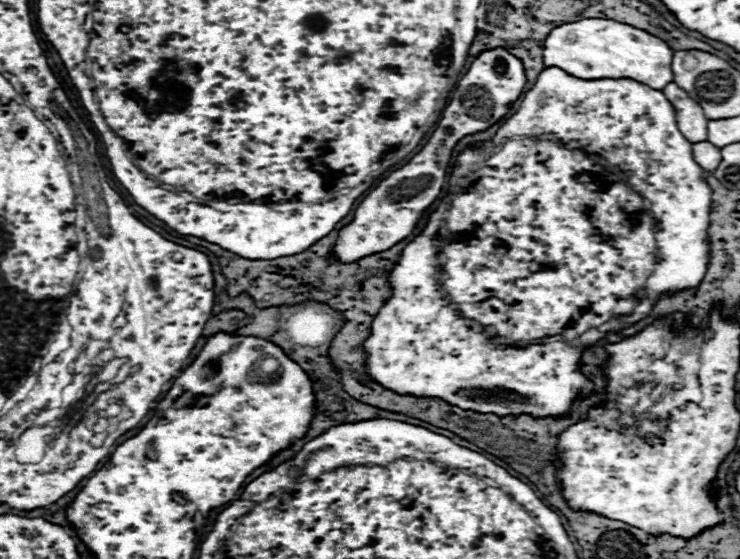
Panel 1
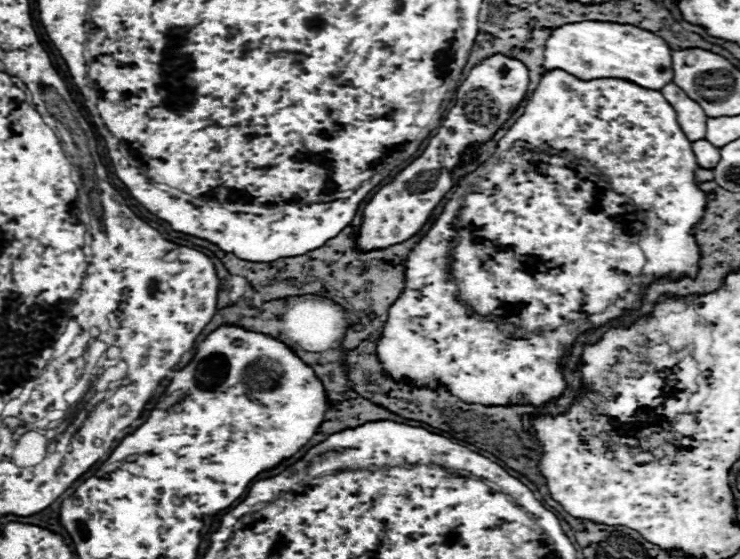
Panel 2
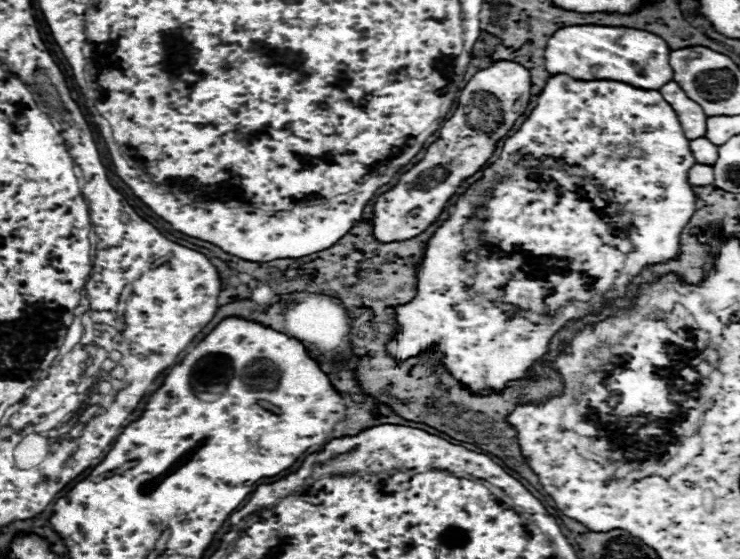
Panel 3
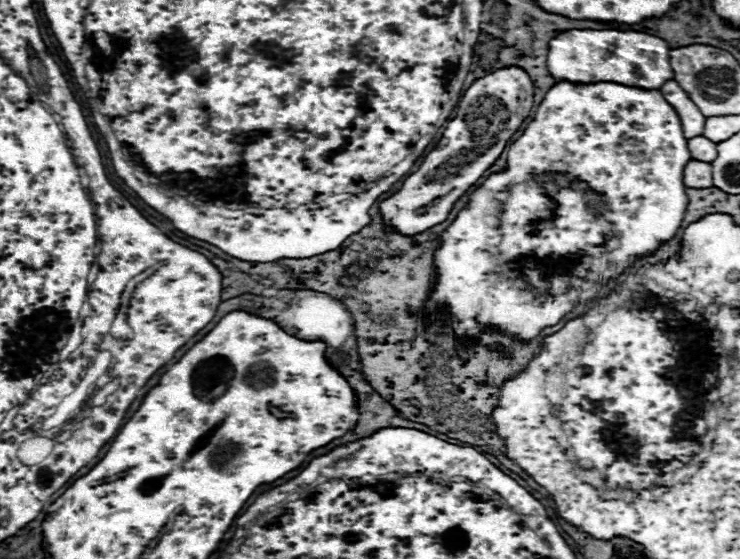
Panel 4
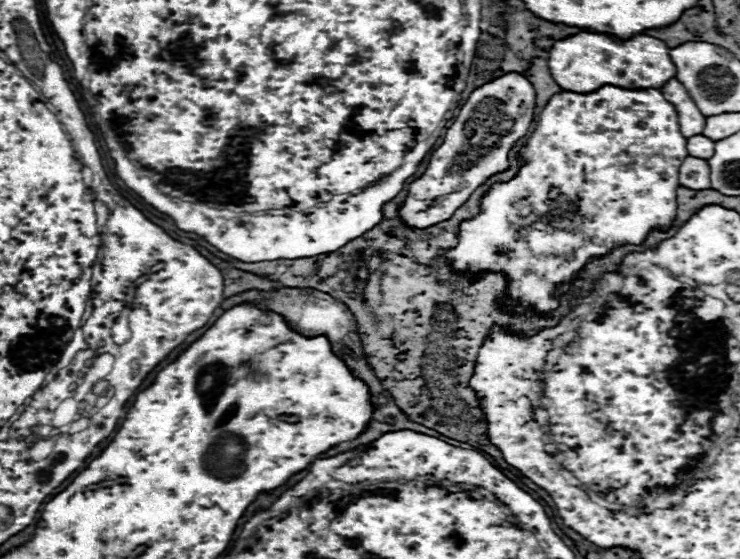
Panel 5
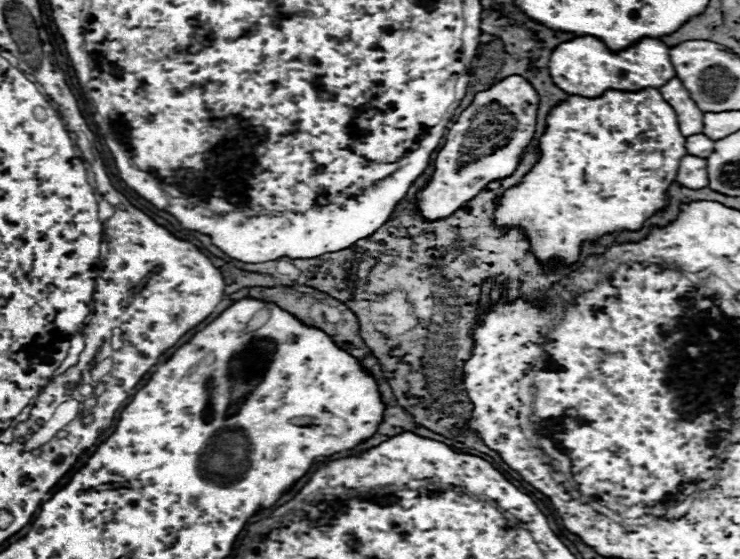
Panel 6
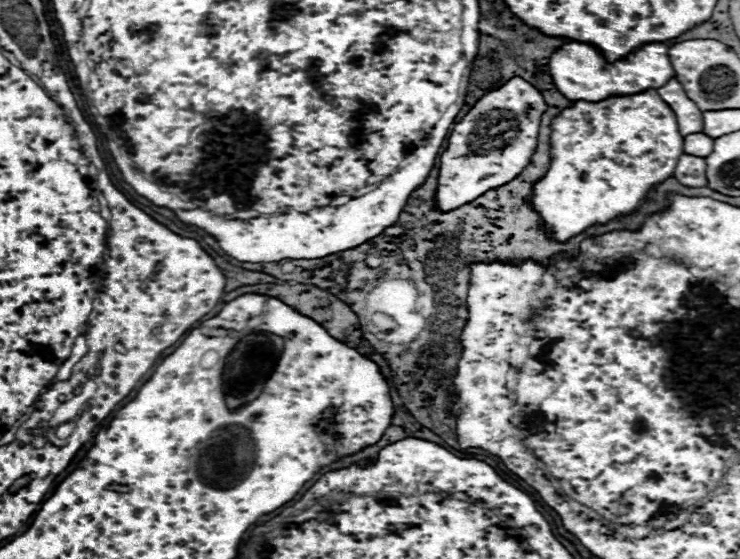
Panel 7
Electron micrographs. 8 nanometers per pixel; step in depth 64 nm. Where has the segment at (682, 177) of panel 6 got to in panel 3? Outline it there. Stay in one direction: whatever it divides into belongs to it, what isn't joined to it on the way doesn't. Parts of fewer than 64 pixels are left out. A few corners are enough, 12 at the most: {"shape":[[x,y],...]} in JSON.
{"shape":[[694,164],[688,172],[692,186],[714,182],[712,166]]}

